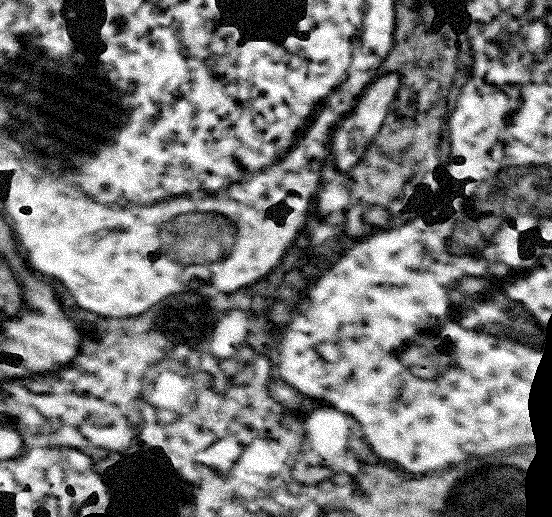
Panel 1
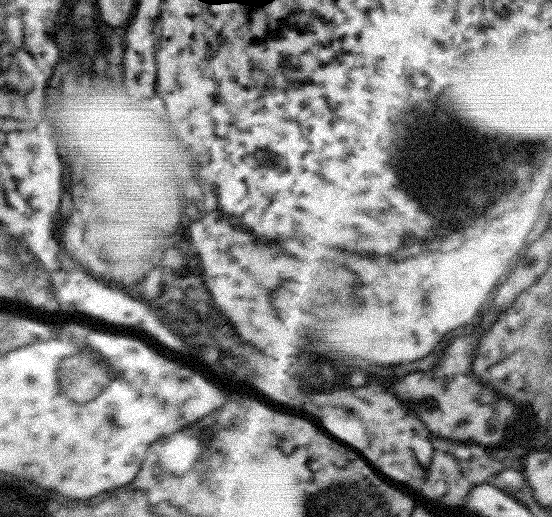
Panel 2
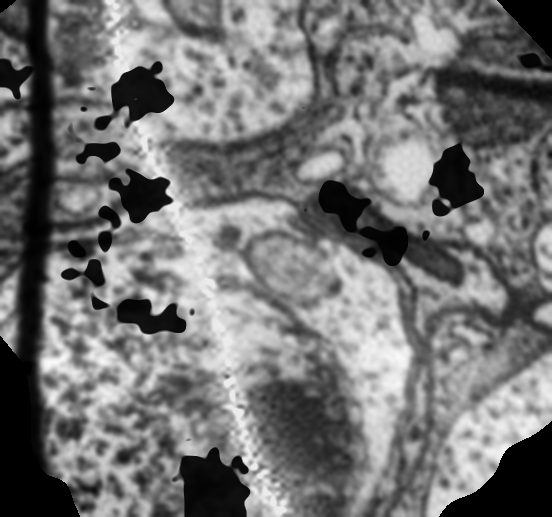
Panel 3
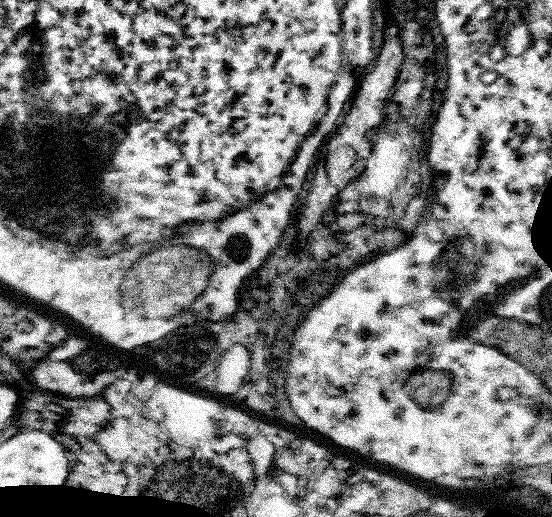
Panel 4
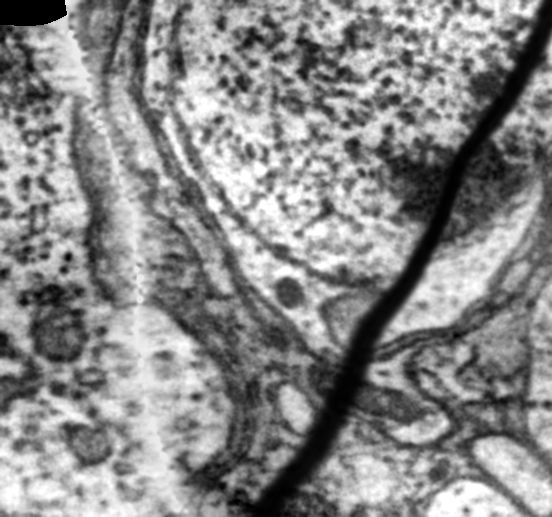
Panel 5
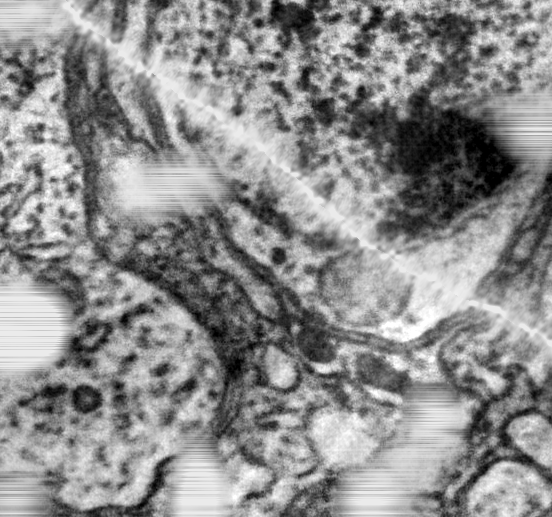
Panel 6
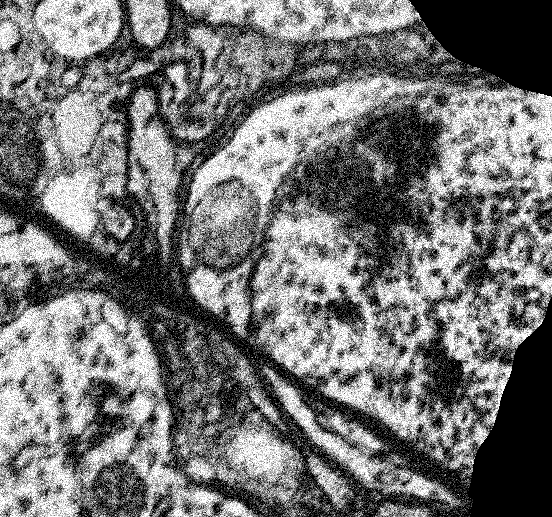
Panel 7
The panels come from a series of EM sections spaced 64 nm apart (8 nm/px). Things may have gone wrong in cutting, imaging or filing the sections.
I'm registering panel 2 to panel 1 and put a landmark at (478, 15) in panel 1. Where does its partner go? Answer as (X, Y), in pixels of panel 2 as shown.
(44, 53)

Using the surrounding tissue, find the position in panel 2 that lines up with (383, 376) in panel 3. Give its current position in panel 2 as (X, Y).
(467, 277)

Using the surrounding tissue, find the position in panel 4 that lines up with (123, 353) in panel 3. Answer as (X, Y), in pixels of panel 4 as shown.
(193, 99)

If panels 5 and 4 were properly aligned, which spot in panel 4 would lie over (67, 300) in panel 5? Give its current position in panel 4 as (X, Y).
(446, 243)

